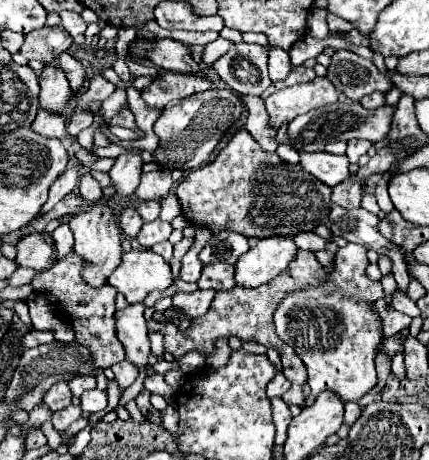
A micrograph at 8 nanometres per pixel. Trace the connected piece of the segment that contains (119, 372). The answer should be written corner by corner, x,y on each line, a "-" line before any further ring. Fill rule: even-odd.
128,359
116,363
116,365
112,367
112,373
114,373
114,379
118,381
118,385
120,385
122,389
130,387
130,385
134,383
134,379
138,377
138,369
134,367
134,363
128,363

